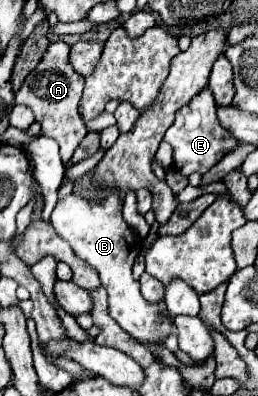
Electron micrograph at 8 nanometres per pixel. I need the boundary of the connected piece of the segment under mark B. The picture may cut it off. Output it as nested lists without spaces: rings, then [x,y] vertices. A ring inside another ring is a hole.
[[[110,191],[102,199],[92,199],[70,193],[68,197],[58,199],[50,221],[54,231],[70,243],[74,253],[98,271],[100,283],[108,291],[110,317],[138,343],[164,345],[164,339],[172,333],[172,323],[168,321],[166,303],[148,303],[140,293],[140,283],[132,277],[132,265],[140,253],[142,241],[122,217],[122,195]]]

